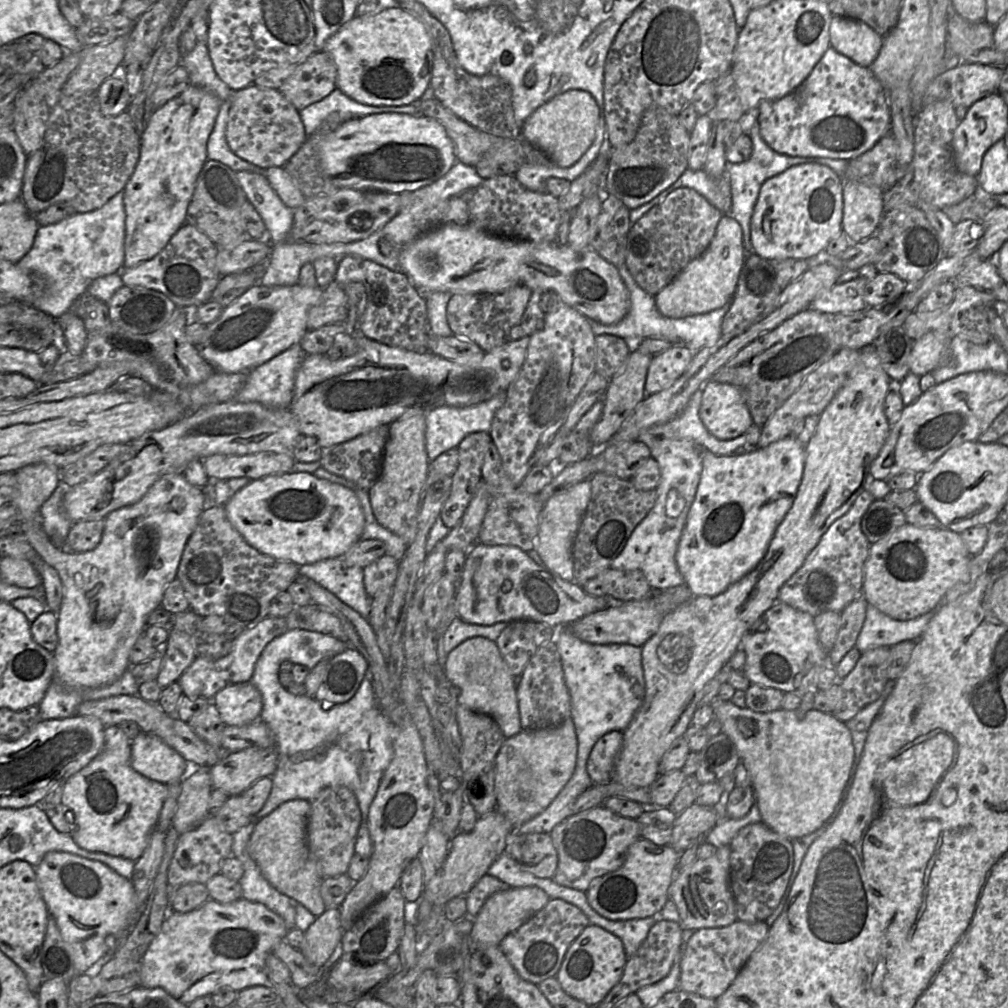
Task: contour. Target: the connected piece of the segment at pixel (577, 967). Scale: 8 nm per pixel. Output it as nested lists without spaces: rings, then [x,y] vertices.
[[[589,924],[569,946],[555,977],[567,994],[595,1007],[620,980],[627,959],[619,937],[600,926]]]

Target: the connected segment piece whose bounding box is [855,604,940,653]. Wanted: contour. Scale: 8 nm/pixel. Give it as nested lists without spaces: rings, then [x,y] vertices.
[[[867,604],[866,617],[855,647],[864,653],[880,646],[891,647],[905,640],[916,641],[939,610],[933,608],[917,618],[897,620],[884,614],[875,606]]]

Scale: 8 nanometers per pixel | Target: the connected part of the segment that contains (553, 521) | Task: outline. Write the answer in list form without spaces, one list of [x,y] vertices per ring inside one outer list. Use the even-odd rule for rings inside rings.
[[[590,480],[581,481],[567,490],[551,497],[539,515],[536,549],[546,568],[562,580],[574,581],[572,548],[581,519],[591,497]]]

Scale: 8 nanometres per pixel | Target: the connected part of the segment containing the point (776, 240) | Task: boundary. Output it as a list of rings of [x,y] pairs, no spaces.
[[[817,163],[793,165],[766,179],[760,186],[750,218],[751,251],[768,261],[782,259],[807,260],[824,252],[829,241],[841,230],[843,178],[831,168]]]

